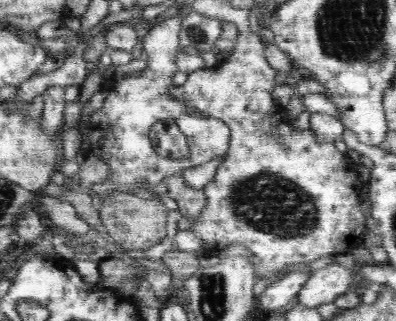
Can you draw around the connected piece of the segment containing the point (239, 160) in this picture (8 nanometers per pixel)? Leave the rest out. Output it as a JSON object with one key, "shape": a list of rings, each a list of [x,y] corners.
{"shape":[[[253,31],[241,33],[237,37],[236,48],[233,52],[221,61],[215,69],[198,68],[195,72],[188,75],[188,79],[181,86],[169,88],[169,95],[175,99],[185,101],[185,105],[199,112],[200,115],[218,118],[222,120],[230,128],[230,145],[227,152],[224,154],[224,159],[218,164],[215,176],[204,186],[204,193],[207,197],[205,206],[200,210],[200,215],[197,217],[190,231],[203,243],[202,250],[209,255],[218,255],[223,252],[223,248],[227,248],[230,244],[241,244],[241,247],[248,248],[251,255],[259,258],[259,264],[254,265],[255,280],[271,280],[272,284],[280,282],[285,275],[288,274],[289,268],[295,264],[307,265],[309,262],[314,262],[322,257],[335,256],[339,254],[347,254],[364,243],[364,235],[367,233],[365,226],[366,216],[360,209],[359,192],[361,183],[359,175],[356,171],[356,164],[347,155],[340,152],[333,143],[317,141],[313,131],[293,129],[293,125],[287,120],[287,110],[279,106],[271,96],[275,84],[275,69],[273,69],[267,59],[265,59],[265,38],[262,35],[255,34]]]}

